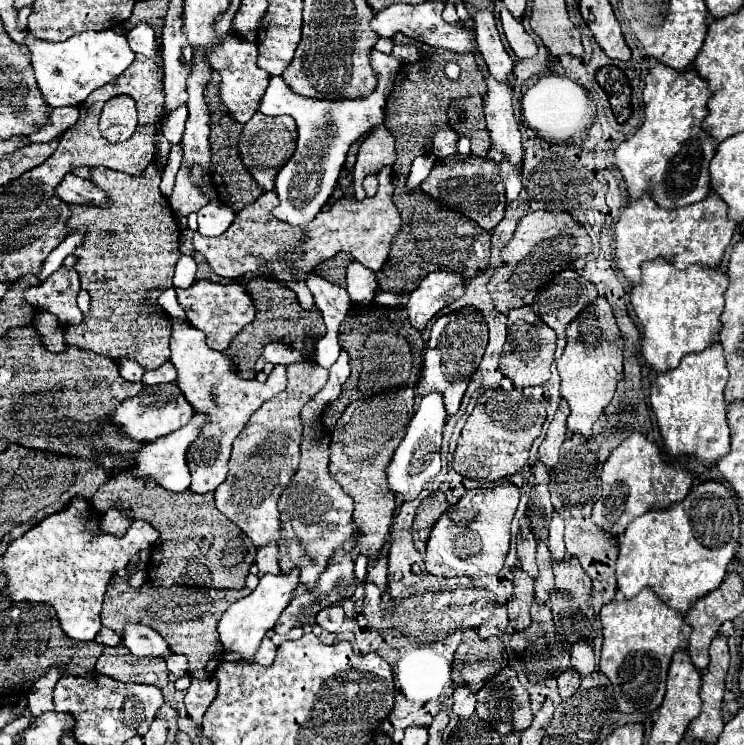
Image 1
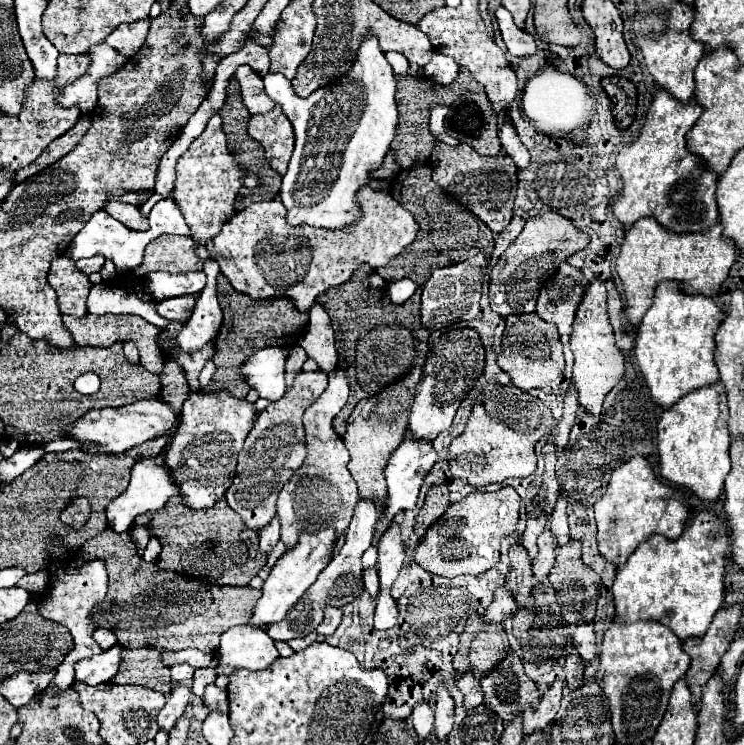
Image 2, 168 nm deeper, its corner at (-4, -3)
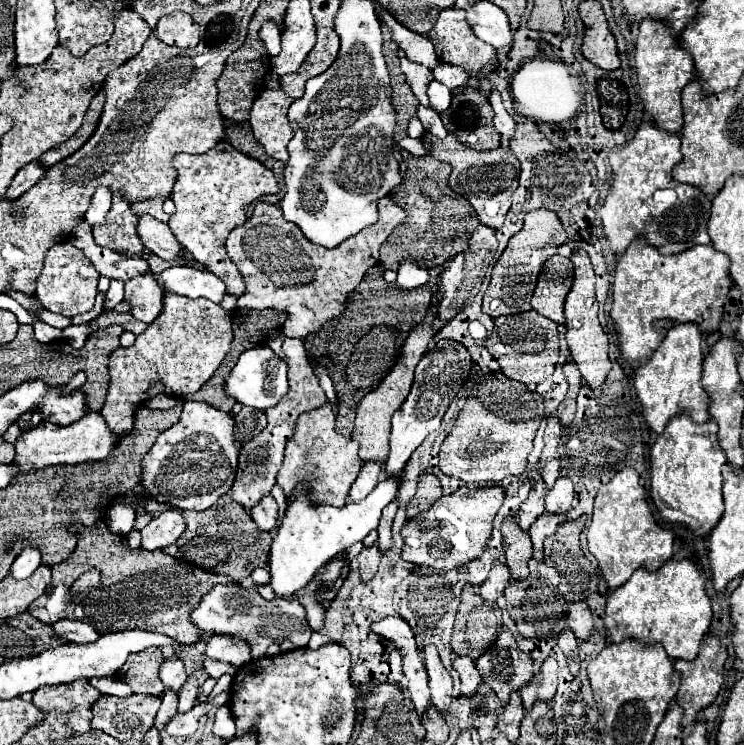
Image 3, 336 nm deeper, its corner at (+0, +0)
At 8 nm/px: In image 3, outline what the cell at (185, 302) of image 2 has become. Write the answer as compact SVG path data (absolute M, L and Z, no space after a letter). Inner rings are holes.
M151 271L125 283L125 299L131 303L131 315L143 323L153 323L163 311L163 291L151 277Z

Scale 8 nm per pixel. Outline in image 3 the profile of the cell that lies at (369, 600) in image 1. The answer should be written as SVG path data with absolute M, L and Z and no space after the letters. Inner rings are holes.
M375 545L369 547L369 549L363 549L359 553L357 563L359 563L359 573L361 573L361 581L363 583L371 581L371 577L375 575L377 565L379 565L379 557L381 557L381 553L379 553L379 549Z

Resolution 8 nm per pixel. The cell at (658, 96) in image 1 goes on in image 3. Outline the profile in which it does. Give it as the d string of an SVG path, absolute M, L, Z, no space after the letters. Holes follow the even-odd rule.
M645 121L637 129L635 137L619 147L611 157L613 183L607 193L605 205L601 209L603 229L609 239L609 247L615 255L621 255L627 245L637 237L645 235L649 243L659 247L661 253L671 255L685 251L699 243L709 243L707 219L711 209L711 199L697 187L673 181L673 167L679 163L679 135L659 129L655 121ZM673 189L677 199L673 207L659 211L659 201L653 199L655 191Z

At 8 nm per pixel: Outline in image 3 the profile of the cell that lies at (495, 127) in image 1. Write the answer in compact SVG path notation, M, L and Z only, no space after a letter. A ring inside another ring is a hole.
M451 7L451 9L443 9L437 17L437 23L433 25L433 29L427 33L429 41L435 45L435 53L441 61L445 63L451 63L451 65L457 65L457 67L463 67L469 75L471 75L471 87L479 89L481 87L481 69L489 63L493 63L495 59L495 47L489 47L487 43L483 43L481 39L475 37L473 29L469 27L467 23L467 11L463 9L457 9L457 7Z

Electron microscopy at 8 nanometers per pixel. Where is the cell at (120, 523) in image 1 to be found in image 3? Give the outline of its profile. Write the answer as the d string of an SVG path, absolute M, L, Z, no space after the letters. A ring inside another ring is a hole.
M99 521L89 529L79 529L79 535L81 539L71 557L53 567L53 579L49 587L27 609L43 623L77 619L89 623L99 633L145 629L169 635L181 645L193 645L201 639L201 631L191 621L191 611L195 611L195 607L201 603L205 591L209 593L219 583L233 583L233 579L227 575L203 571L167 557L161 551L147 551L141 547L131 549L123 535L113 535L109 527L105 527L105 521ZM91 567L101 571L101 587L71 601L71 583Z

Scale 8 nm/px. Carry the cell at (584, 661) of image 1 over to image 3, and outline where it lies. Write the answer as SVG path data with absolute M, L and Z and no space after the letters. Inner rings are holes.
M573 603L573 605L569 605L567 625L575 633L577 639L587 641L589 635L591 635L591 629L593 629L593 619L591 619L589 607L585 603Z

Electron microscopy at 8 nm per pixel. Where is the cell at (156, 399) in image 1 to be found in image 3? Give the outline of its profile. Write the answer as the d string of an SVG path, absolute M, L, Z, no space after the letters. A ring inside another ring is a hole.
M89 411L79 421L65 427L45 421L45 423L39 423L31 431L23 431L15 441L15 449L17 449L15 463L21 467L21 471L31 471L31 469L47 467L47 465L61 465L61 463L73 465L73 463L83 463L83 461L101 461L115 449L115 445L121 439L123 437L119 433L109 429L101 413Z

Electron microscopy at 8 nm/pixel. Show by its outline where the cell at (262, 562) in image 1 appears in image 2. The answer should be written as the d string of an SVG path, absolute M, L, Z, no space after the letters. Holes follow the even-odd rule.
M273 516L273 520L269 522L269 526L261 528L259 540L261 540L261 544L259 544L261 552L271 554L273 548L275 548L275 544L279 542L279 522L277 522L277 516Z

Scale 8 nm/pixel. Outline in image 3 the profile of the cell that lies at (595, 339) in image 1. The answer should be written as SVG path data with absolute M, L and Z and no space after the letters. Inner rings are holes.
M577 251L571 255L573 267L575 267L575 281L573 287L567 295L565 301L565 319L567 319L567 345L573 355L573 361L581 373L581 377L587 381L587 385L593 391L601 391L607 373L611 371L611 361L609 361L609 341L607 335L597 319L597 299L595 299L595 273L593 265L587 257L585 251Z

